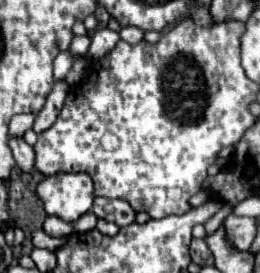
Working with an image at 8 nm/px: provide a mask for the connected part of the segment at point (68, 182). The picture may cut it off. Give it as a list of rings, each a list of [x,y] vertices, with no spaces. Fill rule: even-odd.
[[[77,172],[77,174],[55,174],[47,176],[37,184],[37,196],[43,200],[43,208],[47,214],[59,216],[65,222],[75,222],[79,220],[85,212],[91,210],[93,206],[93,182],[87,174]]]

